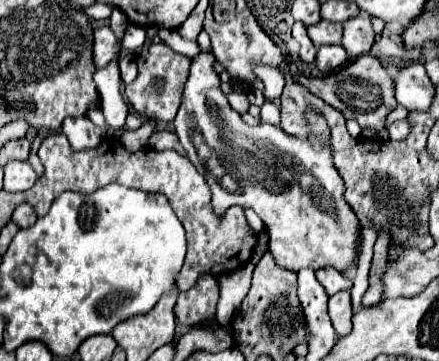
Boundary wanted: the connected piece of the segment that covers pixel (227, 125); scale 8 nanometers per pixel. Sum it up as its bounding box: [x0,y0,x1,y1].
[175,51,361,273]

